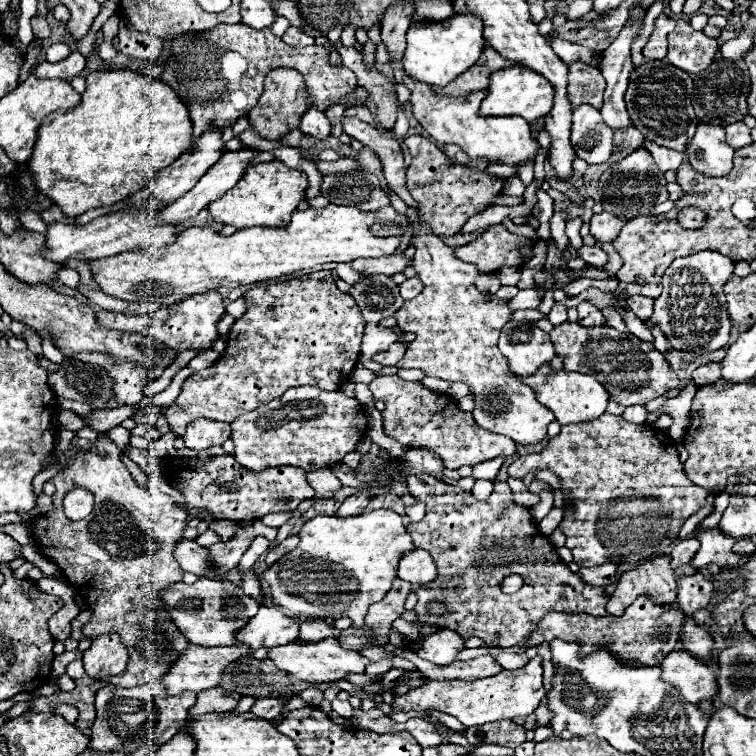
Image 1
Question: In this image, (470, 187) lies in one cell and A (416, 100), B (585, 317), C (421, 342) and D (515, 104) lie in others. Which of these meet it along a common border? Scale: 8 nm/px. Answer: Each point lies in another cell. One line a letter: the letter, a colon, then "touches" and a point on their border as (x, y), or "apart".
A: touches (434, 141)
B: apart
C: touches (432, 230)
D: apart

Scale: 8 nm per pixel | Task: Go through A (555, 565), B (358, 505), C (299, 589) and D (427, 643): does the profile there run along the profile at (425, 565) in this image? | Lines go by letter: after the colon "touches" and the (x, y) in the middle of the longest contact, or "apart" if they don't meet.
A: touches (434, 565)
B: apart
C: touches (402, 558)
D: apart

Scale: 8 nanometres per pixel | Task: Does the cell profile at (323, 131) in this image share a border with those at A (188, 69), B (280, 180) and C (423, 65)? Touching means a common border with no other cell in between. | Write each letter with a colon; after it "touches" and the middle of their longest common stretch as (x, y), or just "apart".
A: touches (319, 109)
B: apart
C: apart

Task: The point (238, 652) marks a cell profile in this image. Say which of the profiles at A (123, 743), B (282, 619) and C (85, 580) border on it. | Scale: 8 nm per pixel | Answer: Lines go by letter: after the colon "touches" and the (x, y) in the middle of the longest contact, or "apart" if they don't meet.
A: touches (175, 695)
B: touches (246, 645)
C: touches (174, 663)

